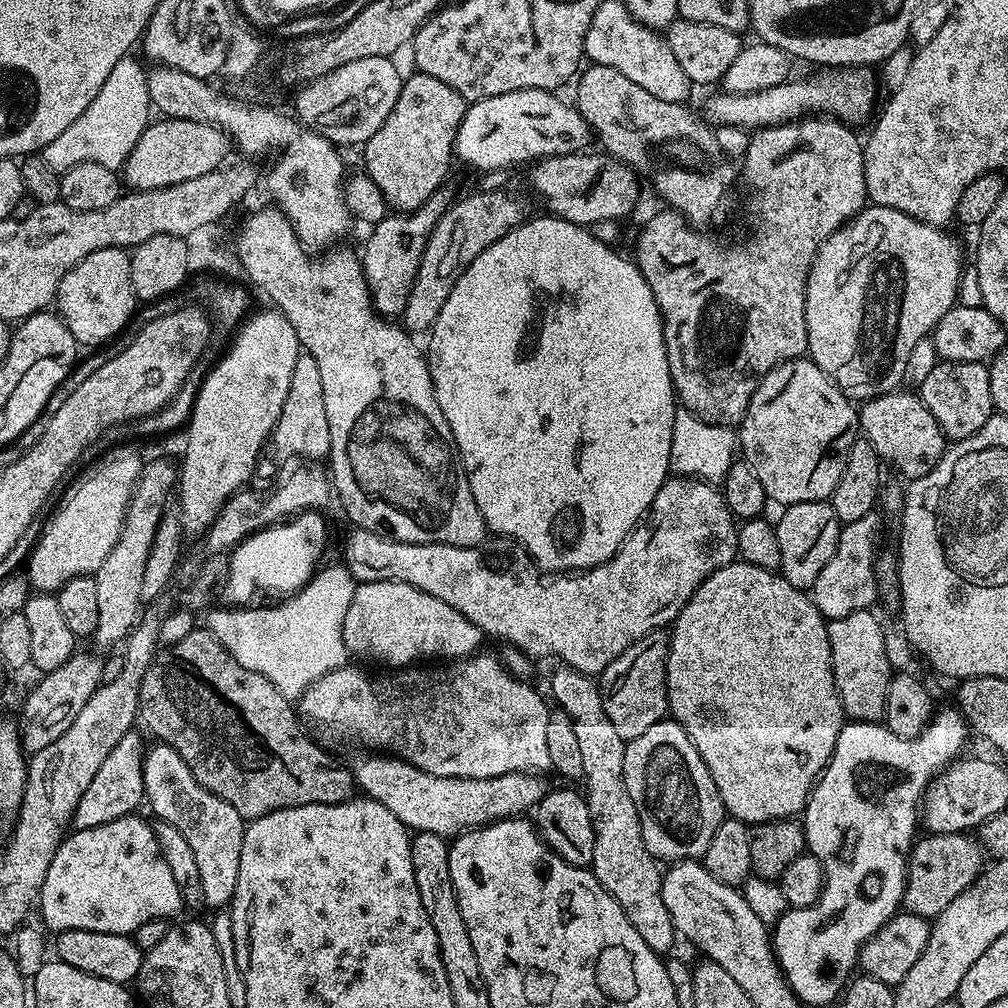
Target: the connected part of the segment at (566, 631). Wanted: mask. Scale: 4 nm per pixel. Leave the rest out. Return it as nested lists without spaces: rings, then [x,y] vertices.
[[[669,478],[658,490],[658,494],[654,498],[651,508],[646,513],[646,522],[641,522],[633,528],[624,540],[624,544],[615,552],[605,564],[599,564],[593,568],[583,569],[575,574],[552,574],[547,577],[548,581],[544,581],[545,577],[540,574],[532,574],[536,576],[515,576],[508,568],[503,568],[496,560],[491,560],[480,548],[467,548],[466,546],[450,546],[449,544],[403,544],[397,540],[390,540],[386,536],[379,536],[373,532],[367,532],[365,528],[353,527],[352,533],[344,540],[344,560],[343,567],[348,569],[348,573],[353,576],[357,582],[378,582],[379,580],[401,580],[410,586],[414,586],[418,590],[422,590],[426,594],[434,594],[434,598],[442,598],[442,602],[454,606],[454,610],[458,610],[458,614],[462,614],[466,618],[470,618],[470,622],[474,622],[474,626],[478,626],[478,630],[484,632],[485,637],[496,640],[505,640],[505,645],[511,646],[524,653],[529,658],[535,656],[553,656],[556,662],[560,664],[569,664],[574,670],[585,672],[587,676],[596,678],[601,672],[606,670],[606,666],[610,666],[610,662],[614,662],[614,658],[618,658],[618,654],[622,654],[622,650],[630,647],[635,640],[642,638],[647,632],[655,632],[663,629],[665,626],[671,625],[676,619],[676,615],[686,606],[686,602],[694,594],[694,590],[698,590],[698,586],[710,574],[714,574],[714,570],[718,570],[722,566],[733,563],[737,559],[736,551],[736,530],[738,524],[731,512],[729,512],[726,502],[724,501],[724,493],[719,487],[713,486],[706,480],[694,480],[691,478]]]

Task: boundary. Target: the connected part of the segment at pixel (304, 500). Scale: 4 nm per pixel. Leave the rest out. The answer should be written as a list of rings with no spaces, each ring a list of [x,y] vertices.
[[[300,466],[297,472],[292,472],[273,492],[265,496],[259,496],[256,492],[241,490],[235,492],[230,499],[224,503],[222,510],[214,518],[214,522],[208,528],[206,541],[208,540],[207,551],[228,552],[237,544],[243,542],[248,536],[269,525],[299,515],[308,509],[323,509],[323,504],[328,499],[333,499],[334,489],[327,471],[324,472],[320,466]]]

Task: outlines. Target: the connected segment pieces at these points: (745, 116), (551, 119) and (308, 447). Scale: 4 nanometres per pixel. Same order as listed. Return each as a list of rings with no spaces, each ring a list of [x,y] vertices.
[[[871,67],[834,68],[817,72],[820,72],[817,76],[808,76],[805,80],[790,78],[782,86],[770,86],[770,90],[758,90],[754,94],[734,94],[720,90],[717,96],[712,96],[705,102],[703,119],[716,128],[734,126],[755,130],[786,124],[809,114],[827,114],[849,126],[857,126],[868,115],[873,115],[877,107],[878,76]]]
[[[531,88],[498,94],[494,98],[471,101],[458,126],[454,156],[480,172],[508,168],[511,164],[531,165],[545,156],[565,156],[585,151],[594,133],[571,103],[559,100],[555,91]]]
[[[301,351],[298,362],[294,362],[294,374],[290,378],[290,390],[286,390],[286,402],[282,406],[282,414],[278,418],[275,429],[270,437],[271,443],[284,456],[301,456],[304,462],[320,462],[330,450],[330,426],[326,422],[326,406],[322,399],[322,377],[318,370],[318,362],[309,352]]]

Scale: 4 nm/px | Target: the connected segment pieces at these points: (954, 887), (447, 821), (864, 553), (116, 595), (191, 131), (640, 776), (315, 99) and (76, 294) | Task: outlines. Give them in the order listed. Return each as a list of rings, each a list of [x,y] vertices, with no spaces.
[[[933,832],[924,834],[912,845],[912,852],[908,855],[908,877],[904,887],[903,907],[907,911],[913,912],[916,916],[925,918],[934,918],[962,894],[976,879],[986,867],[986,853],[980,847],[979,839],[975,835],[965,834],[963,832]]]
[[[364,755],[368,756],[350,764],[357,789],[365,797],[382,802],[382,806],[386,806],[386,810],[390,810],[390,814],[413,833],[429,832],[455,838],[495,820],[520,818],[531,813],[550,790],[549,785],[544,785],[543,775],[530,772],[511,772],[494,778],[450,778],[430,774],[407,764],[399,756]]]
[[[873,510],[866,518],[858,518],[858,522],[850,522],[841,527],[838,543],[830,562],[818,570],[818,578],[814,578],[810,595],[814,606],[822,613],[825,621],[846,618],[846,614],[867,612],[878,600],[876,590],[876,531],[880,528],[879,511]]]
[[[152,460],[140,469],[140,477],[132,487],[132,498],[128,503],[122,534],[106,557],[106,562],[98,566],[96,585],[98,586],[98,626],[95,643],[108,648],[111,644],[119,645],[136,626],[142,612],[142,574],[146,571],[146,558],[150,558],[150,546],[154,534],[160,528],[160,519],[166,515],[164,503],[168,495],[173,495],[178,484],[178,468],[168,460]]]
[[[160,118],[149,123],[137,144],[128,156],[122,167],[122,180],[129,189],[145,192],[146,190],[158,190],[166,186],[174,186],[178,182],[190,182],[190,178],[202,178],[202,174],[210,174],[221,167],[229,159],[228,148],[230,141],[228,136],[220,128],[206,122],[194,122],[193,120],[170,120]]]
[[[671,718],[659,720],[646,734],[627,741],[624,746],[626,790],[638,806],[642,842],[657,861],[679,862],[703,857],[714,830],[726,819],[724,803],[698,754],[694,742],[681,724]]]
[[[386,56],[358,58],[358,62],[346,62],[338,66],[338,70],[330,70],[330,74],[311,80],[309,84],[299,89],[301,92],[296,96],[295,119],[311,132],[324,136],[331,144],[362,146],[367,140],[374,138],[374,134],[378,134],[378,126],[382,126],[382,122],[390,118],[390,110],[394,110],[394,102],[398,102],[398,94],[402,90],[405,77],[400,76],[399,70],[396,69],[396,62],[395,59]]]
[[[122,248],[94,250],[94,254],[86,254],[86,258],[58,282],[54,308],[70,334],[74,334],[77,345],[104,344],[127,326],[132,311],[138,307],[130,282],[131,261],[131,255]]]

